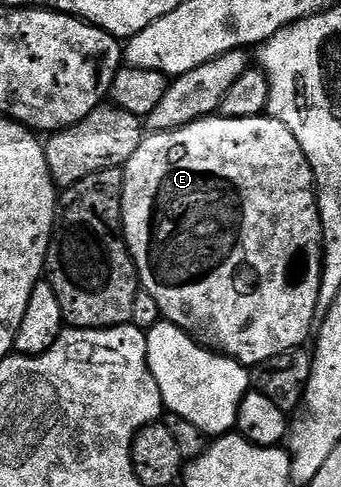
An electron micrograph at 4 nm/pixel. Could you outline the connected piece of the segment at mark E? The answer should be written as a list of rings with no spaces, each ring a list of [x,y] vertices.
[[[214,115],[202,117],[201,120],[193,121],[187,127],[170,133],[149,133],[142,136],[141,146],[137,148],[135,155],[131,155],[131,159],[123,168],[125,186],[121,192],[121,227],[125,231],[125,241],[129,244],[129,254],[133,256],[137,268],[140,288],[155,299],[164,320],[170,321],[172,325],[178,325],[198,345],[204,345],[206,349],[212,349],[213,352],[229,357],[246,367],[260,367],[279,355],[302,348],[308,337],[310,340],[319,317],[317,286],[321,283],[321,274],[313,271],[309,277],[311,285],[300,285],[297,281],[289,285],[289,268],[292,267],[293,260],[317,262],[322,260],[321,213],[317,209],[315,178],[307,155],[303,155],[299,139],[295,139],[295,135],[291,135],[291,131],[287,131],[287,127],[279,123],[279,119],[268,115],[259,117]]]

